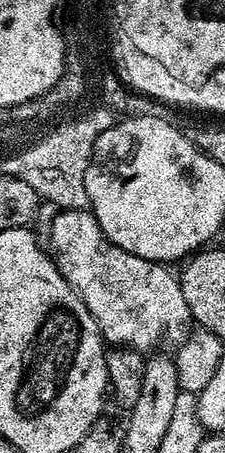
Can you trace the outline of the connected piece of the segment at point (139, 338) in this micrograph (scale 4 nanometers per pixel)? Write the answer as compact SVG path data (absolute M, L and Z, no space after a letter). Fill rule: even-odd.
M89 208L63 209L55 212L50 221L50 245L54 264L64 275L64 279L78 292L80 299L88 307L92 319L98 325L98 331L111 346L125 347L147 351L154 349L165 335L168 340L178 343L187 336L186 324L191 324L192 318L188 311L188 303L184 303L184 291L181 280L173 268L167 267L161 261L145 261L112 243L104 235L100 223L94 218Z

